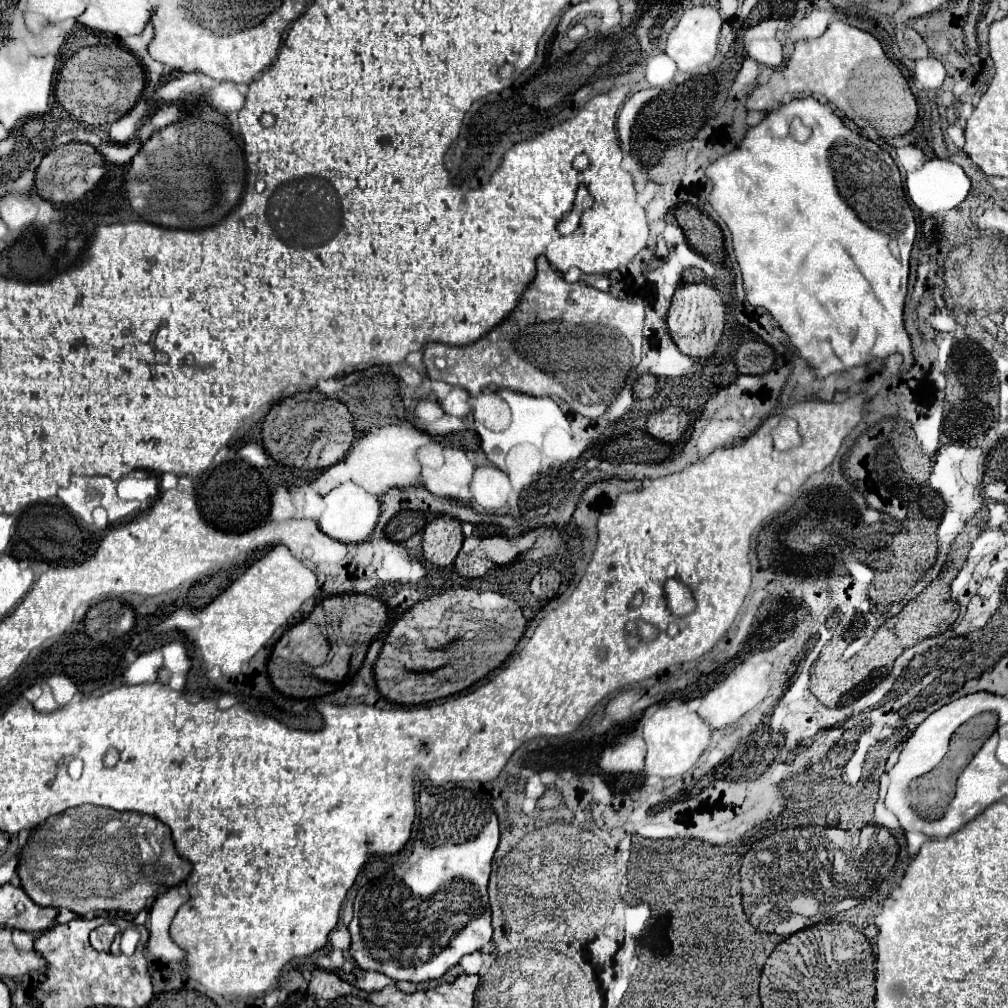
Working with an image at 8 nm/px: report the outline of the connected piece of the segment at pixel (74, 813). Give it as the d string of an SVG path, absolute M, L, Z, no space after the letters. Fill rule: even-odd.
M78 806L62 814L50 816L44 824L36 826L30 832L18 862L20 884L38 906L68 908L78 916L86 916L88 912L110 910L122 910L134 916L144 910L148 902L152 902L160 892L184 882L190 870L192 864L178 856L170 828L164 822L148 814L118 812L112 808L98 806Z

